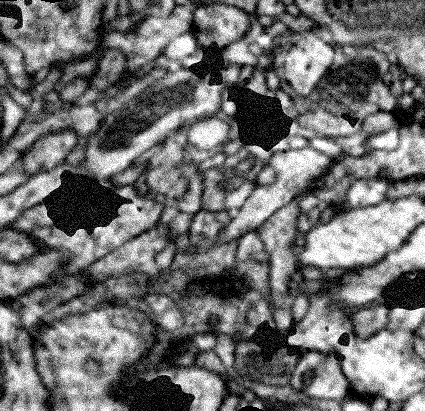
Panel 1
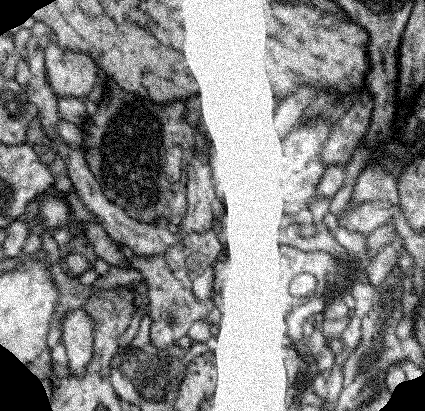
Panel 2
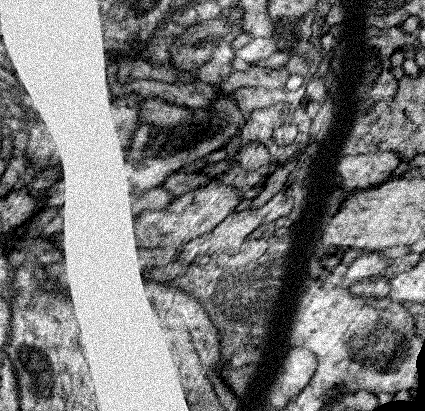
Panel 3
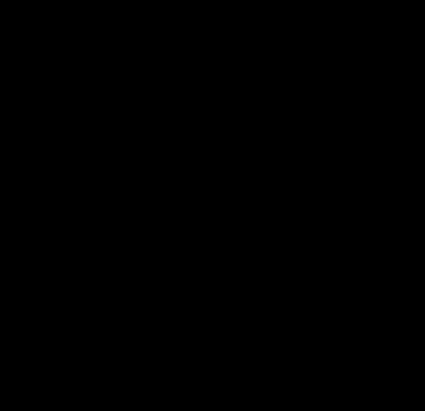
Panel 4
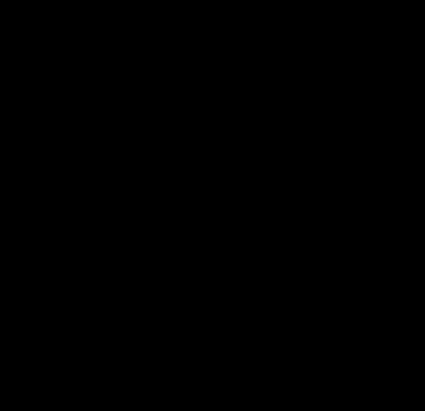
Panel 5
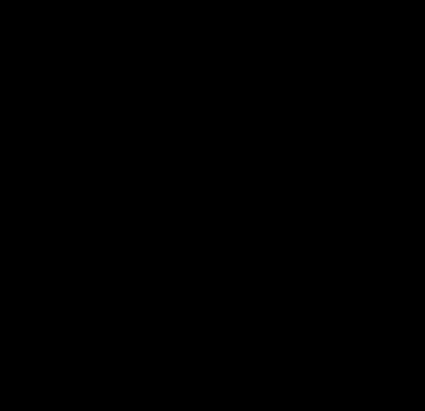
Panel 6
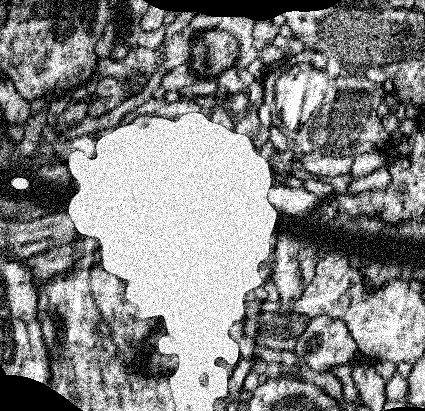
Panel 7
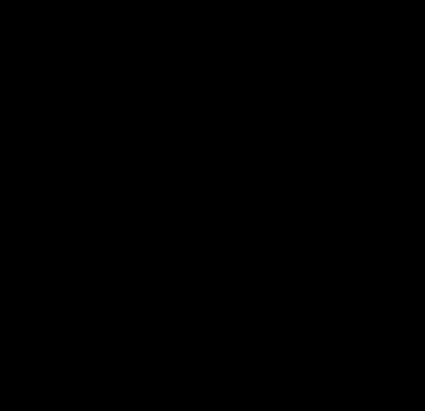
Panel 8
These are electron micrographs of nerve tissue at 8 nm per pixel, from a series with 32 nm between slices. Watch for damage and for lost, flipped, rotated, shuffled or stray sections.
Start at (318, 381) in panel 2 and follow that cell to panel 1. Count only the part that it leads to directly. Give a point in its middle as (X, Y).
(269, 4)

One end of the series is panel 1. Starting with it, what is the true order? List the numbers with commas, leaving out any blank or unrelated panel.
1, 7, 3, 2

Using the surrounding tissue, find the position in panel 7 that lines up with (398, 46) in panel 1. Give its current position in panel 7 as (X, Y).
(392, 77)

